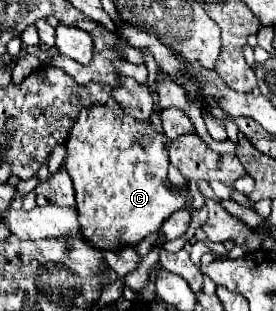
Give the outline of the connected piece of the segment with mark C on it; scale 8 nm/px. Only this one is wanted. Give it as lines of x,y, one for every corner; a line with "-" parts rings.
110,98
106,104
94,104
94,106
86,106
82,108
82,112
78,114
78,120
74,122
72,130
70,130
70,138
66,142
66,160
64,160
64,166
74,182
74,190
76,190
76,210
78,210
78,220
80,220
80,226
82,226
82,238
88,240
92,246
100,248
100,250
118,250
120,244
126,244
126,246
134,246
138,244
144,236
160,230
162,222
176,210
182,210
186,206
186,198
174,190
170,184
168,184
168,166
170,166
170,158
168,158
168,142
166,142
166,136
160,134
154,124
150,120
136,120
132,118
114,98

